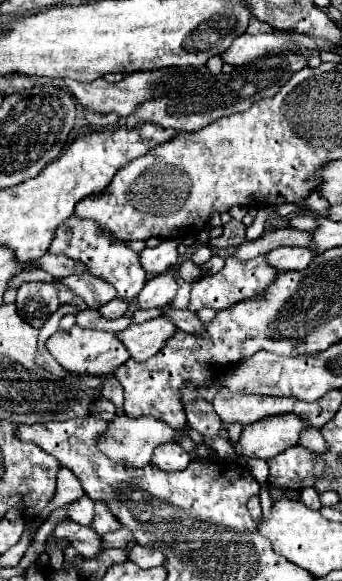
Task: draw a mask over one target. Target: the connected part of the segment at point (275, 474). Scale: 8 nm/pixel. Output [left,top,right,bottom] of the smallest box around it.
[269,446,321,492]

